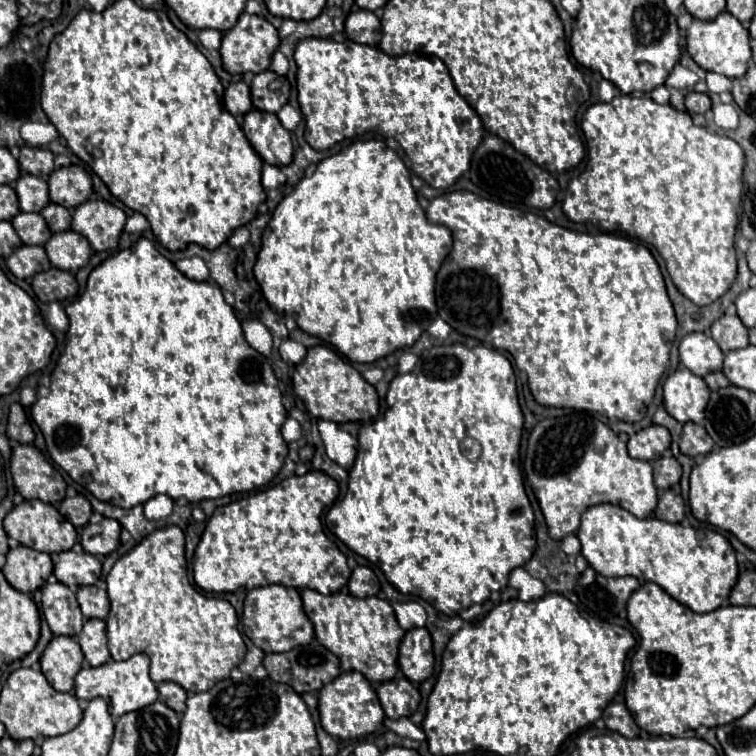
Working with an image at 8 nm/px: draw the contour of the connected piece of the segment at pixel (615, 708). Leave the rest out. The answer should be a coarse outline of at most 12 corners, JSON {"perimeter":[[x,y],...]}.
{"perimeter":[[611,702],[603,710],[609,730],[637,738],[639,726],[625,704]]}

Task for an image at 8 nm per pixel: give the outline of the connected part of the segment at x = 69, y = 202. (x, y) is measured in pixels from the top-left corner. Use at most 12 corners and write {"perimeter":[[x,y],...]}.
{"perimeter":[[81,166],[57,168],[49,178],[51,202],[75,208],[93,194]]}

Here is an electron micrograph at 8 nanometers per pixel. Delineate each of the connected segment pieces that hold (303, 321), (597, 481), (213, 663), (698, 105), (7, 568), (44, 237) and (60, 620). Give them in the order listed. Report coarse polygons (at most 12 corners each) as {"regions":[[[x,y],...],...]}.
{"regions":[[[383,140],[279,202],[267,304],[369,364],[437,316],[451,232]],[[587,412],[541,420],[525,476],[555,540],[595,504],[647,518],[651,464]],[[167,526],[107,574],[113,660],[205,692],[245,656]],[[689,92],[685,96],[687,112],[707,112],[711,100],[707,94]],[[27,546],[11,548],[7,582],[23,594],[43,586],[53,562]],[[21,212],[11,220],[21,242],[43,246],[51,238],[41,214]],[[45,584],[41,610],[55,636],[77,636],[75,592]]]}

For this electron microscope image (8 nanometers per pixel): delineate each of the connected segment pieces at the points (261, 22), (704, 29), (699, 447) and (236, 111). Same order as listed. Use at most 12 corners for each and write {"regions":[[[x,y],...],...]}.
{"regions":[[[247,12],[223,34],[229,74],[269,68],[279,32]],[[729,12],[695,20],[687,52],[707,72],[741,78],[749,32]],[[687,422],[679,448],[687,456],[707,454],[713,440],[703,426]],[[245,82],[225,90],[225,108],[241,118],[251,110],[251,94]]]}

